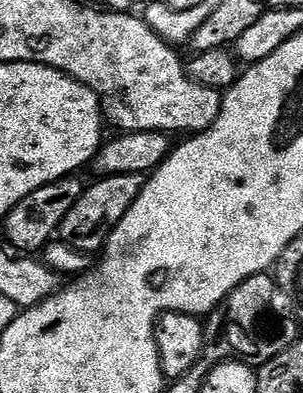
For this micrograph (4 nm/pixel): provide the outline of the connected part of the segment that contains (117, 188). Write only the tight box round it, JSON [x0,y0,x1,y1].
[57,174,145,254]

